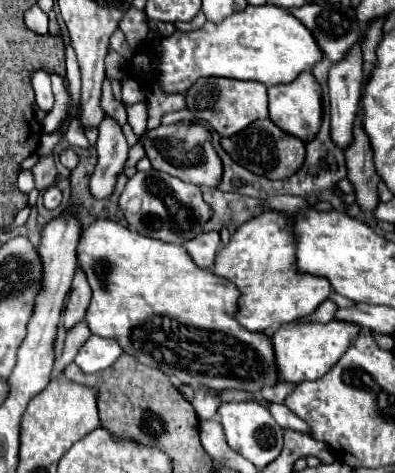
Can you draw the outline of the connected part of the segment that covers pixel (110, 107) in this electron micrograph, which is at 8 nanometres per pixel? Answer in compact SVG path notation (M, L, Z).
M105 78L105 82L103 82L101 106L103 106L105 114L115 116L115 118L121 122L121 126L127 122L127 108L125 108L125 104L123 104L121 100L115 100L115 96L113 96L113 92L111 92L111 82L109 82L107 78Z

